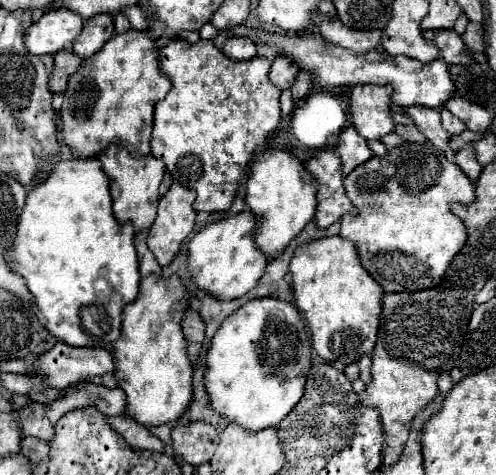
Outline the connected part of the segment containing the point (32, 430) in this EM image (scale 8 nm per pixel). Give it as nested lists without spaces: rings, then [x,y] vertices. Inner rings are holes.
[[[28,403],[20,409],[20,427],[24,437],[38,437],[50,441],[54,435],[54,425],[46,417],[46,407],[42,403]]]

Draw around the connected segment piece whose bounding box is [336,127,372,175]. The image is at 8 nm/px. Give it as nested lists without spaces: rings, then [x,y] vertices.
[[[346,127],[340,133],[338,145],[336,145],[336,153],[342,159],[344,175],[348,175],[356,165],[364,163],[368,157],[372,157],[372,151],[368,149],[366,141],[358,135],[358,131],[354,131],[354,127]]]

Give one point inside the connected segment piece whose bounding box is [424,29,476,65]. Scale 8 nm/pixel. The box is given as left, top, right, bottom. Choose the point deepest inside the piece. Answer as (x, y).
(452, 50)

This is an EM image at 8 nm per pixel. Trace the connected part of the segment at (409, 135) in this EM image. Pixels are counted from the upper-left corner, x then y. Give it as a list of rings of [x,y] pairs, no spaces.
[[[394,113],[394,115],[392,115],[392,121],[396,123],[394,131],[396,131],[404,141],[408,141],[408,143],[424,143],[424,141],[426,141],[424,135],[416,129],[416,125],[414,125],[406,115]]]

